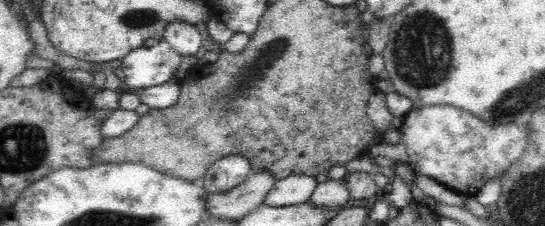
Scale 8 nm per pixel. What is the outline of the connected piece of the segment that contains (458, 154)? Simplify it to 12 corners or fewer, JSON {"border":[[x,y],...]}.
{"border":[[411,108],[414,173],[475,196],[525,153],[526,117]]}

